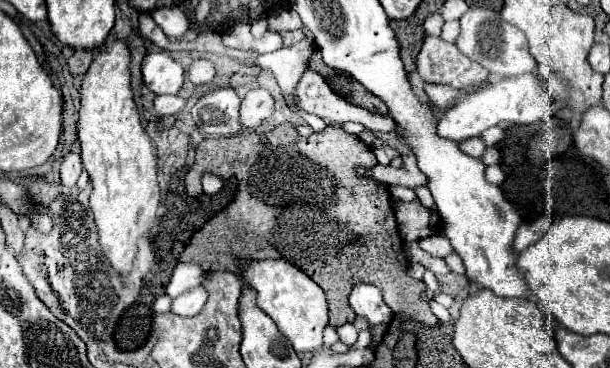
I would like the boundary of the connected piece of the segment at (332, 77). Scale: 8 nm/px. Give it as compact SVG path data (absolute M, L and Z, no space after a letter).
M318 49L312 53L310 57L310 67L320 73L326 83L342 97L346 97L350 103L356 103L356 105L362 105L364 109L370 109L370 111L376 111L376 113L388 113L388 107L384 105L384 101L380 101L380 97L372 95L370 91L366 91L356 79L352 79L348 73L342 73L342 71L334 71L330 67L326 67L322 63L322 57L318 53Z

